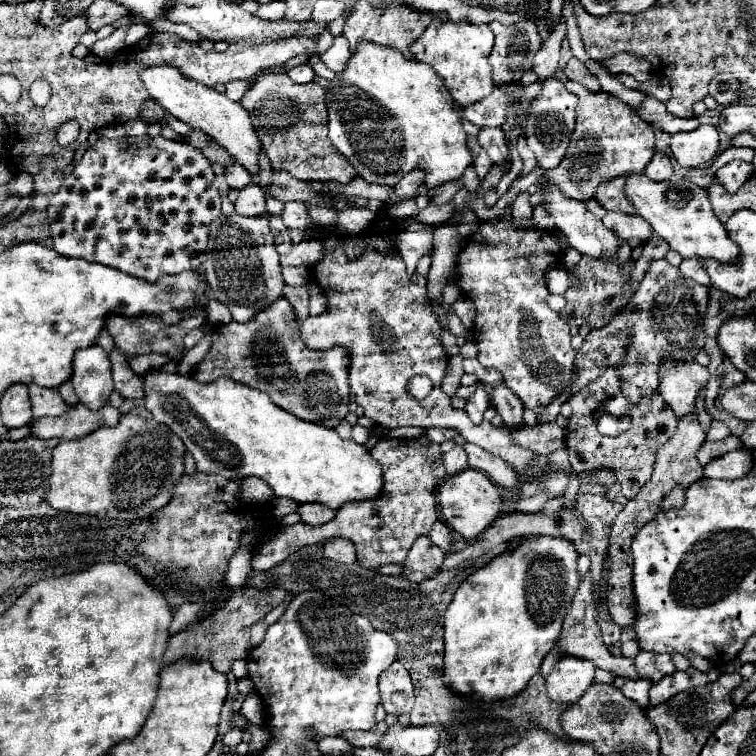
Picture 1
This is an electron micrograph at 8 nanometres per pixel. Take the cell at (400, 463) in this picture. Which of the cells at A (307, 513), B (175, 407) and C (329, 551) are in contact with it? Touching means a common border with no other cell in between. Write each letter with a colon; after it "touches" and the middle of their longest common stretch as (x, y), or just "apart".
A: touches (319, 524)
B: touches (380, 489)
C: touches (346, 538)

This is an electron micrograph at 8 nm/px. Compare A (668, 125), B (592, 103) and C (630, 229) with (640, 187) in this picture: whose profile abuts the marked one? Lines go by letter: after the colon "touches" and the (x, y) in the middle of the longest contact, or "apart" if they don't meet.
A: apart
B: touches (633, 172)
C: touches (646, 222)

